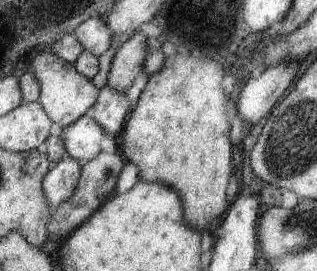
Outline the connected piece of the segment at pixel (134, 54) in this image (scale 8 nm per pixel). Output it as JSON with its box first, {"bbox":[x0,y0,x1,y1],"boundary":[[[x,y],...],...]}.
{"bbox":[107,31,148,94],"boundary":[[[141,31],[125,40],[116,52],[108,73],[107,87],[118,93],[126,94],[133,86],[137,74],[144,70],[148,58],[148,37]]]}

